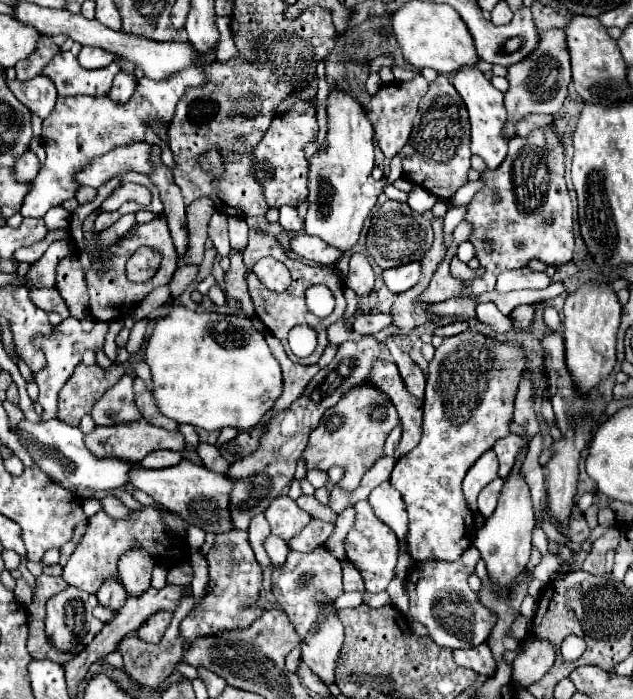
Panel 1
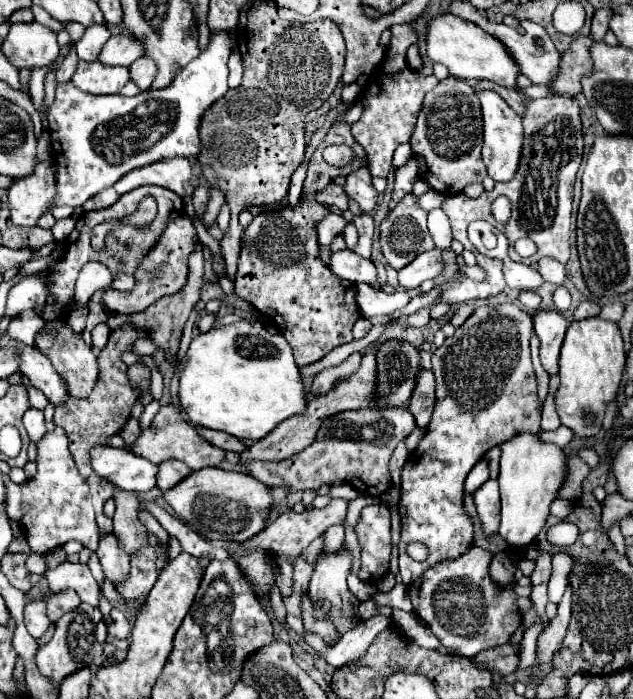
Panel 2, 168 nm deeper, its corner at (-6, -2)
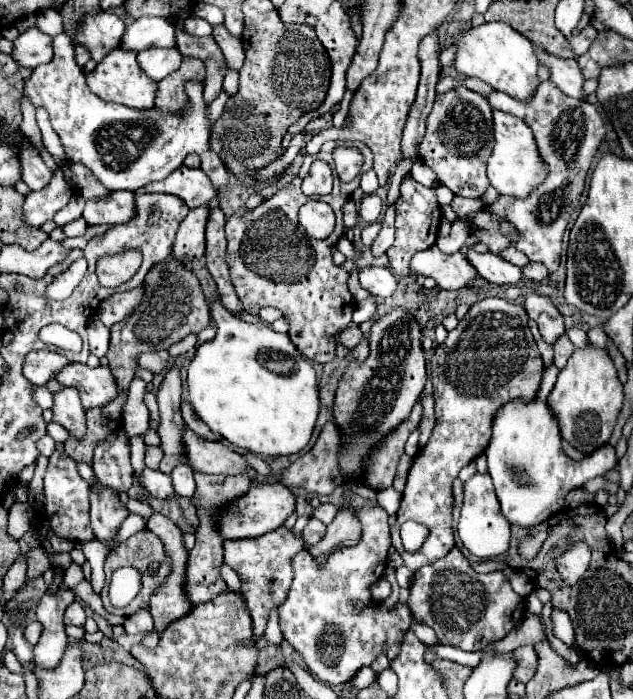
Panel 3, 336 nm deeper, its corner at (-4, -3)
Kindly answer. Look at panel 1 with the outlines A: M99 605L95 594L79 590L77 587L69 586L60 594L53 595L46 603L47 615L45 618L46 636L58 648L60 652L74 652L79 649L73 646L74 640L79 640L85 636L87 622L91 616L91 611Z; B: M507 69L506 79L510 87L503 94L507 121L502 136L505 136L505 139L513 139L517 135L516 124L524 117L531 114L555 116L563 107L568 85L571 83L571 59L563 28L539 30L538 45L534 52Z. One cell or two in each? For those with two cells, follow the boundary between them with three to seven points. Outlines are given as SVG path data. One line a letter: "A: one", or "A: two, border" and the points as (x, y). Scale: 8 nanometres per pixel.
A: one
B: one

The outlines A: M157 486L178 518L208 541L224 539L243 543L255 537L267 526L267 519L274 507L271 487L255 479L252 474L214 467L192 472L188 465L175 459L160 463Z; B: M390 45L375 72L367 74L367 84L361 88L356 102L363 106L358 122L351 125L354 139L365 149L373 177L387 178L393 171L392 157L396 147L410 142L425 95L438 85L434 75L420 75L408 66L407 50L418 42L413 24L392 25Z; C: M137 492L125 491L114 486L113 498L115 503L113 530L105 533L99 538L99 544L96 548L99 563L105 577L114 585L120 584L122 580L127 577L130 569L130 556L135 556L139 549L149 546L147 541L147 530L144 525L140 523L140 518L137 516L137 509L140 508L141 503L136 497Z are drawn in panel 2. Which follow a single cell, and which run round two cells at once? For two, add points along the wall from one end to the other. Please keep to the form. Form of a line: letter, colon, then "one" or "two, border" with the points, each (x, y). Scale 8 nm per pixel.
A: two, border (192, 472), (178, 484), (163, 492)
B: one
C: two, border (112, 531), (120, 546), (129, 556)

